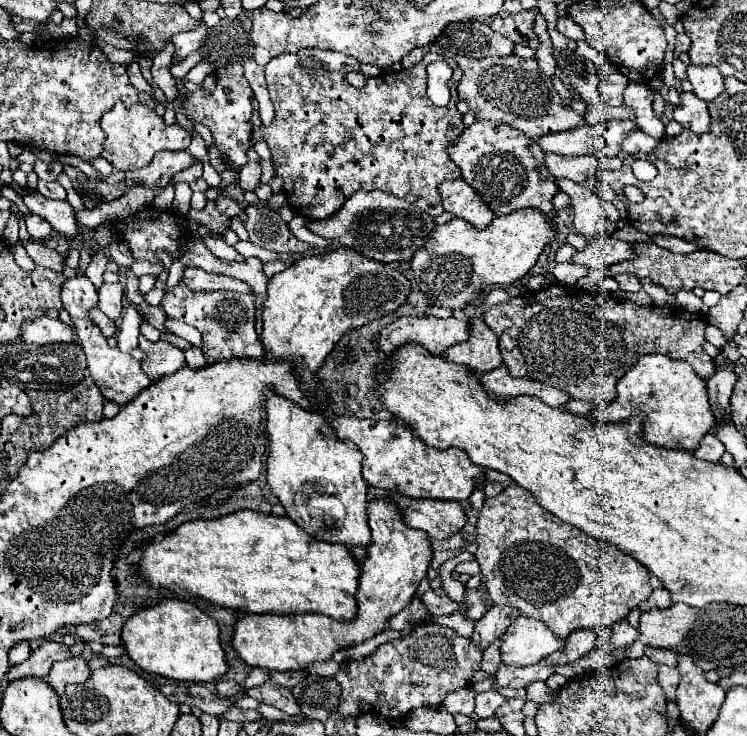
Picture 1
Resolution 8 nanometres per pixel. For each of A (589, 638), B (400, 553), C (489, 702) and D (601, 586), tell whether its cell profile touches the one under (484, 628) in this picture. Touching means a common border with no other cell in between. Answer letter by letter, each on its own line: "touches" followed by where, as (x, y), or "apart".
A: apart
B: apart
C: apart
D: touches (509, 607)

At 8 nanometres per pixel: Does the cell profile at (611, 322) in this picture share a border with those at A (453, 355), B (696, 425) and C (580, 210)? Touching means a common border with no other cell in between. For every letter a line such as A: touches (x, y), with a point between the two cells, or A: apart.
A: touches (497, 338)
B: touches (657, 353)
C: apart

